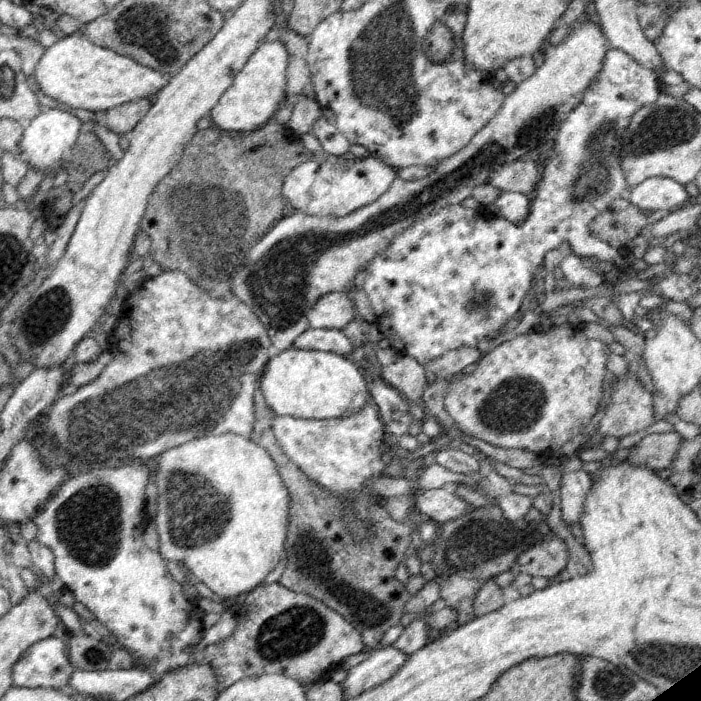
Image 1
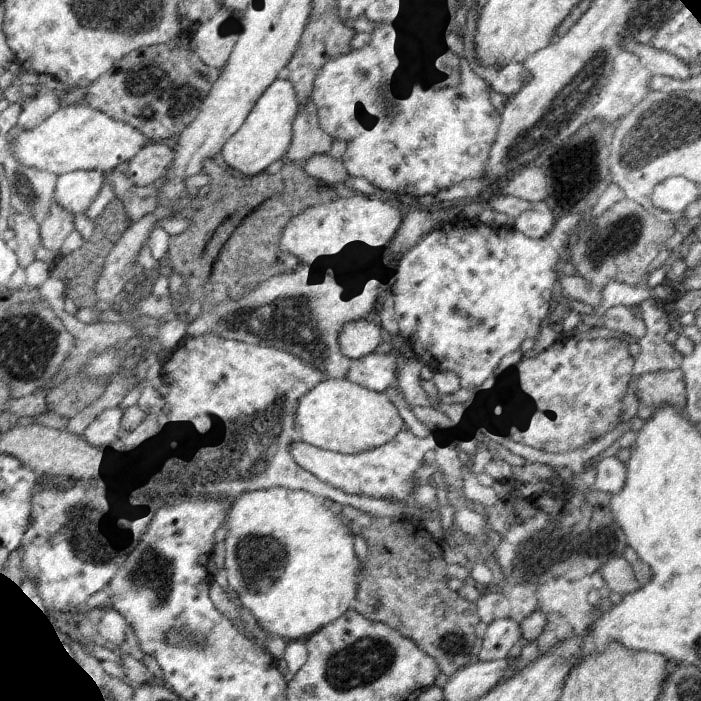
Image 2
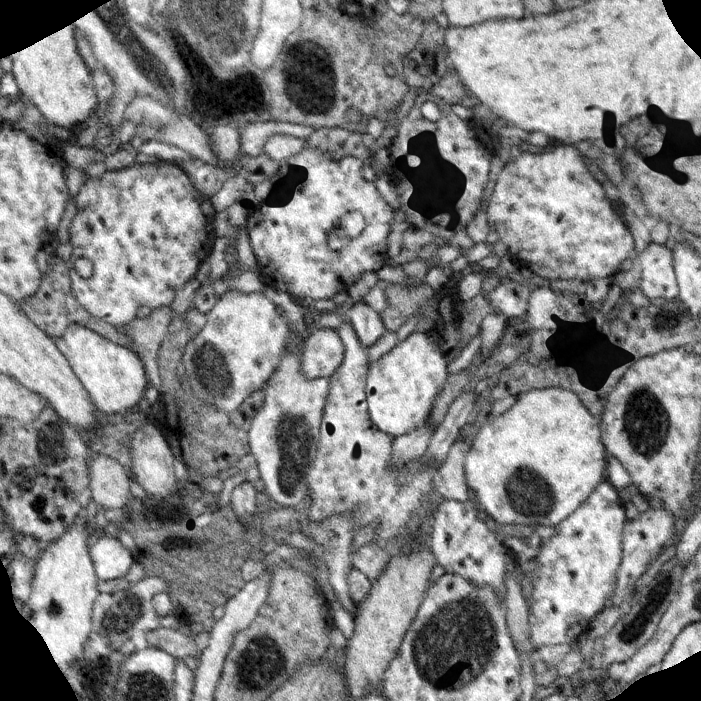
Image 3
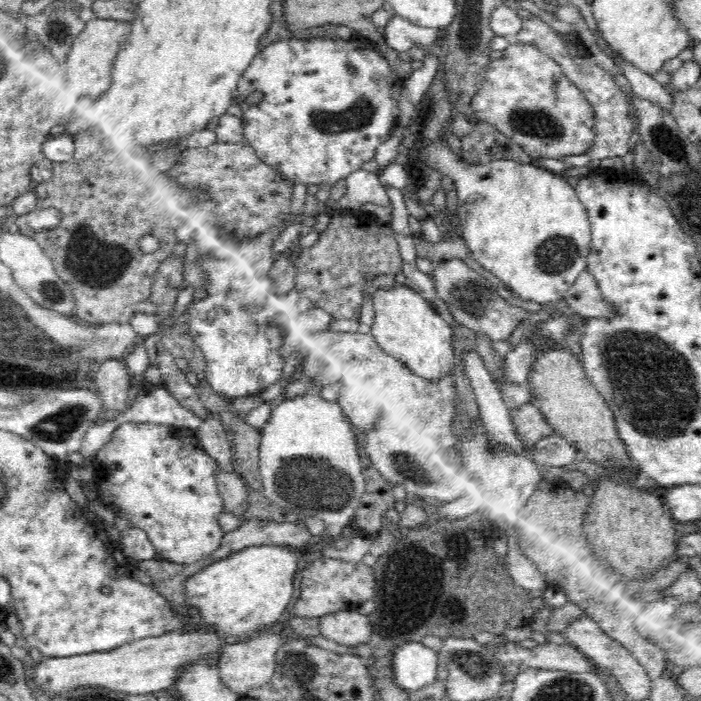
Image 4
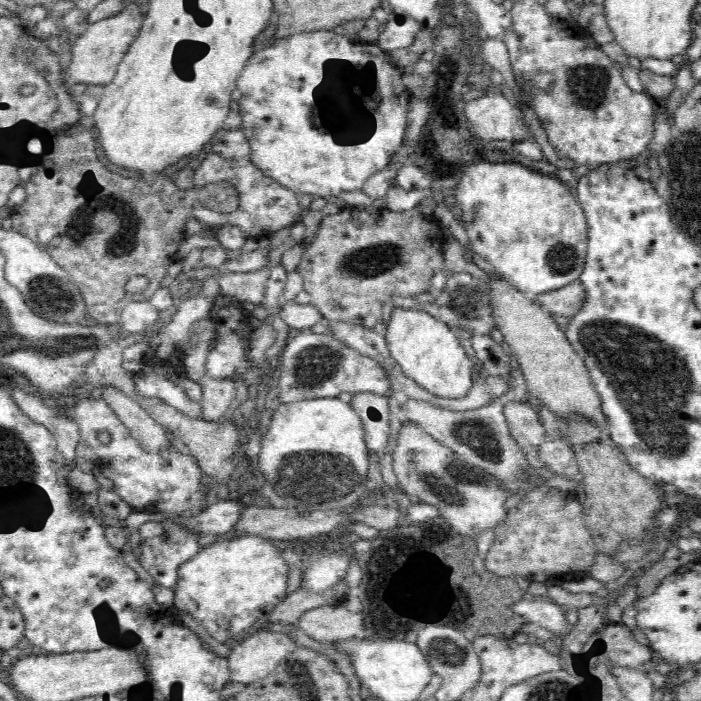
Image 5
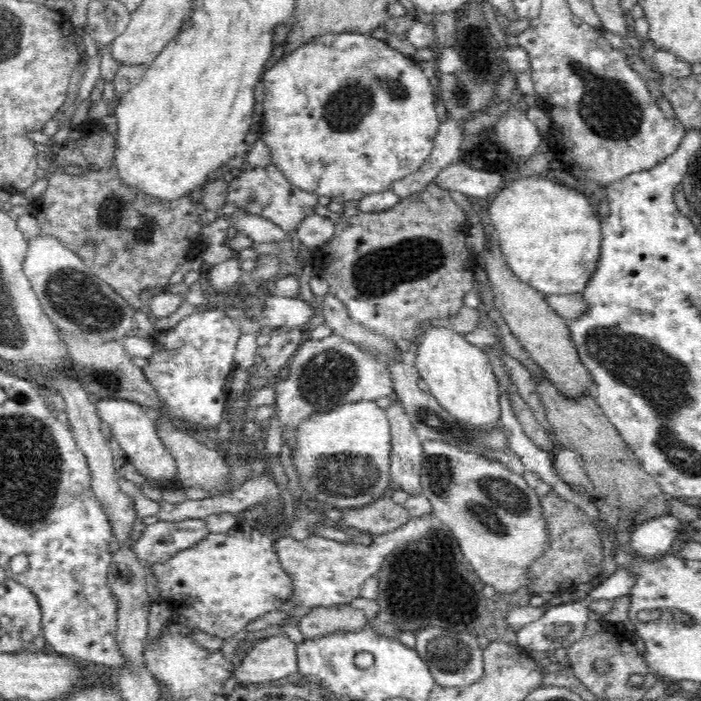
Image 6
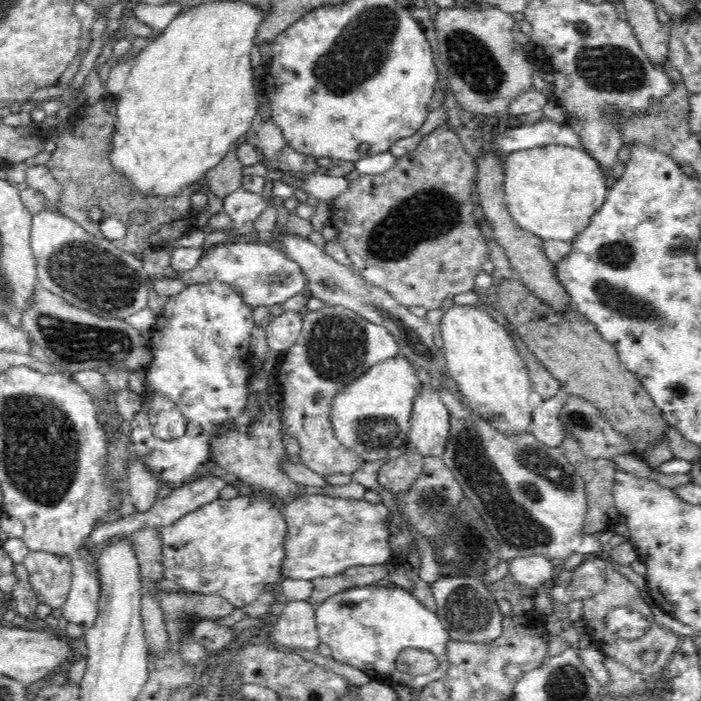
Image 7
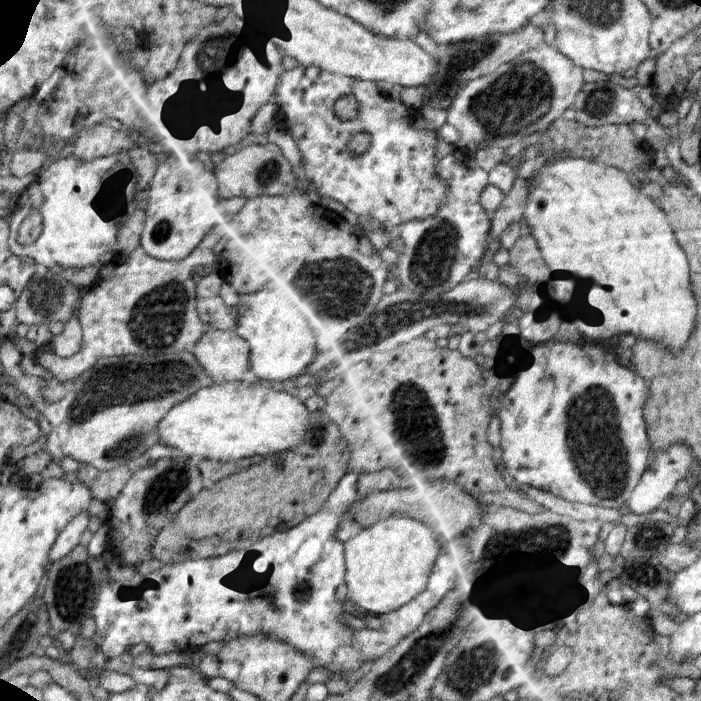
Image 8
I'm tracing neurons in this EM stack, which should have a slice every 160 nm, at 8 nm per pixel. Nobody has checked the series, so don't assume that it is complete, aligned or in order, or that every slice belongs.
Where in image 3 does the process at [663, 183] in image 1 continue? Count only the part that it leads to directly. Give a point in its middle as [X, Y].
[282, 14]

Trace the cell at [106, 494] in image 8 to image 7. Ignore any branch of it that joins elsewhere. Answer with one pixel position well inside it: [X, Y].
[600, 475]

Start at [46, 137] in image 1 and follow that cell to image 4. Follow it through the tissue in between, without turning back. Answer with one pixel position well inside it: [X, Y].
[414, 665]

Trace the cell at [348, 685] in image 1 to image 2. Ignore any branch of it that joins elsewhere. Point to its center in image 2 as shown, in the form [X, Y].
[472, 681]

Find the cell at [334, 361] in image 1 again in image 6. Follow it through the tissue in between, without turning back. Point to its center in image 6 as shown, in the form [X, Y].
[458, 374]

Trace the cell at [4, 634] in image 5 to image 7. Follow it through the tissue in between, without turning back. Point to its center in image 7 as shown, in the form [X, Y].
[51, 574]

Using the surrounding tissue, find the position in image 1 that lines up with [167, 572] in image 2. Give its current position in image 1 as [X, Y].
[107, 513]

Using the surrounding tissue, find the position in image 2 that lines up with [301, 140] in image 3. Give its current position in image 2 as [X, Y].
[543, 252]

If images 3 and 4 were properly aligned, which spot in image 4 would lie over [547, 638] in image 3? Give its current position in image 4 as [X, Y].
[692, 305]

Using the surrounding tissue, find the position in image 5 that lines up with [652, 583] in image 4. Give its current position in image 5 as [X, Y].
[656, 586]

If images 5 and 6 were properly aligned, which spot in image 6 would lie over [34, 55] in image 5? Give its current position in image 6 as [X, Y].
[63, 48]

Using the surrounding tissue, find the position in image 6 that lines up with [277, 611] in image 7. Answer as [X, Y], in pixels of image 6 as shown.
[256, 647]

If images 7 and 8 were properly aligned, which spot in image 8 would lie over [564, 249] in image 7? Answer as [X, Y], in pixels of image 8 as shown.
[331, 547]

